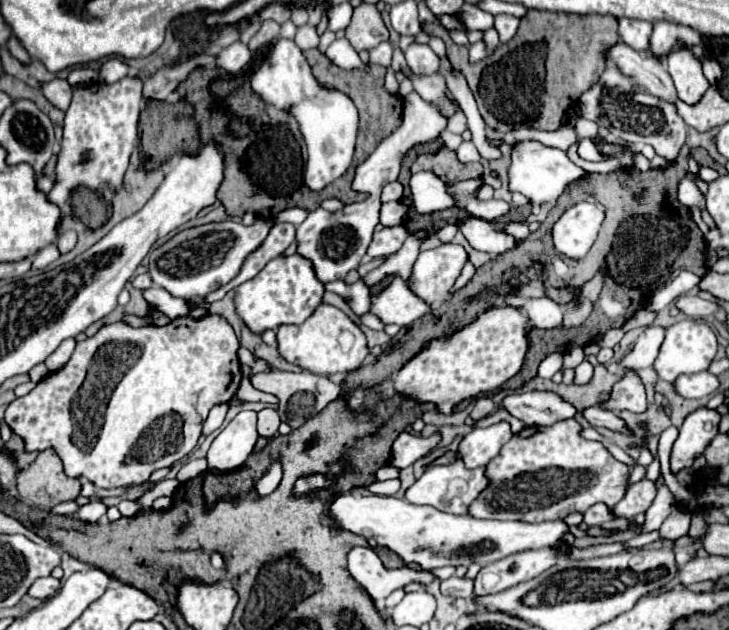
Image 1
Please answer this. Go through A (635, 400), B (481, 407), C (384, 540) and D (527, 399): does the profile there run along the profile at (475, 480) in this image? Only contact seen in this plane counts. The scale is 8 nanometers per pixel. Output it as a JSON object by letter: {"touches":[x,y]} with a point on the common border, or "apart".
{"A":"apart","B":"apart","C":{"touches":[434,508]},"D":"apart"}

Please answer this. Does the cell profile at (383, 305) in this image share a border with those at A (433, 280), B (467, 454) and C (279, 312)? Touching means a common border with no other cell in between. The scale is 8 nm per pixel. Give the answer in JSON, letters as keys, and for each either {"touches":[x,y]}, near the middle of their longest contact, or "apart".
{"A":{"touches":[416,294]},"B":"apart","C":"apart"}

